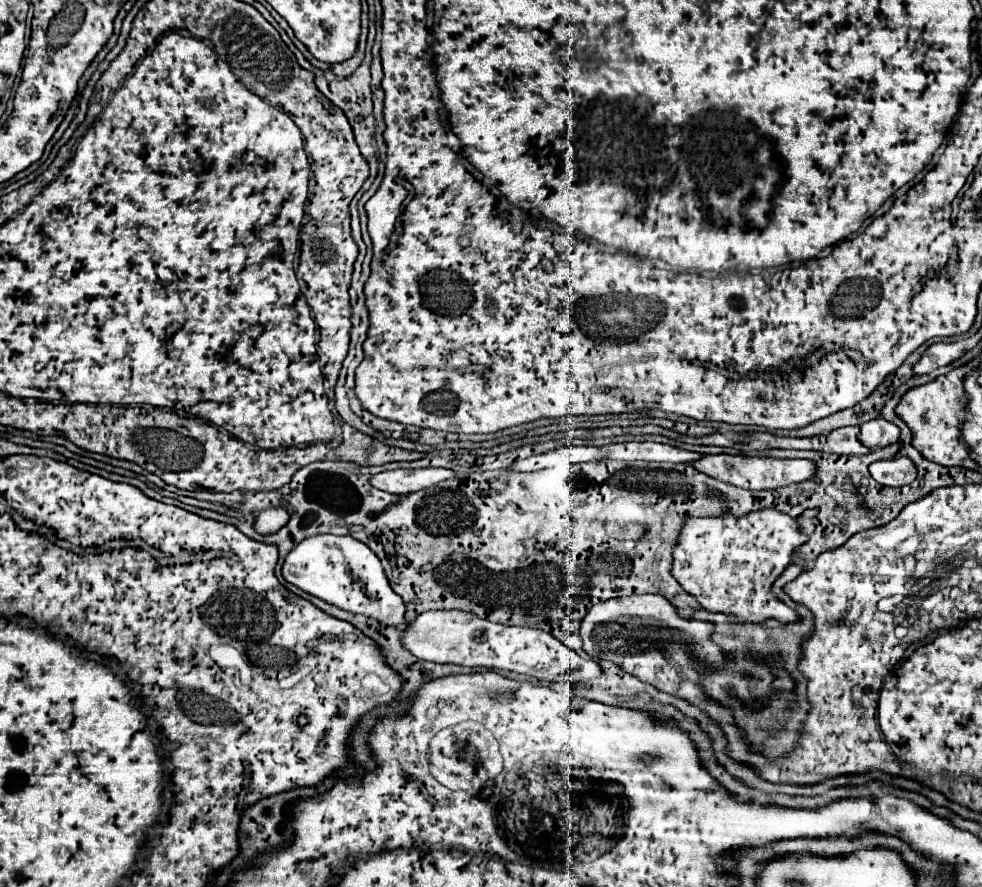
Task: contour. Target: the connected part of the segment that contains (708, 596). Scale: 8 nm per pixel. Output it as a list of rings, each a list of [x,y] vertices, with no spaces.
[[[758,510],[748,516],[720,516],[720,518],[692,518],[682,526],[678,546],[674,548],[672,574],[682,584],[682,588],[696,596],[702,608],[712,612],[726,612],[736,616],[740,622],[762,622],[766,618],[776,618],[782,622],[798,620],[798,614],[782,604],[772,592],[772,582],[782,574],[790,562],[790,554],[796,546],[806,542],[806,536],[798,532],[798,524],[778,510]]]

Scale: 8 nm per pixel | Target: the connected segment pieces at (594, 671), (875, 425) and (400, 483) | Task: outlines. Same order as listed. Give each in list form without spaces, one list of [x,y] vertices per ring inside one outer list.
[[[430,610],[420,614],[406,628],[402,642],[404,648],[420,660],[518,672],[538,680],[592,680],[602,674],[598,662],[578,656],[574,650],[544,630],[502,626],[462,610]]]
[[[884,418],[870,420],[870,422],[862,424],[860,430],[862,430],[860,440],[872,450],[894,444],[900,438],[900,428],[888,420],[884,420]]]
[[[416,468],[416,470],[390,470],[390,472],[374,474],[370,478],[370,484],[378,490],[404,496],[410,492],[430,488],[450,478],[456,478],[456,472],[448,468]]]

